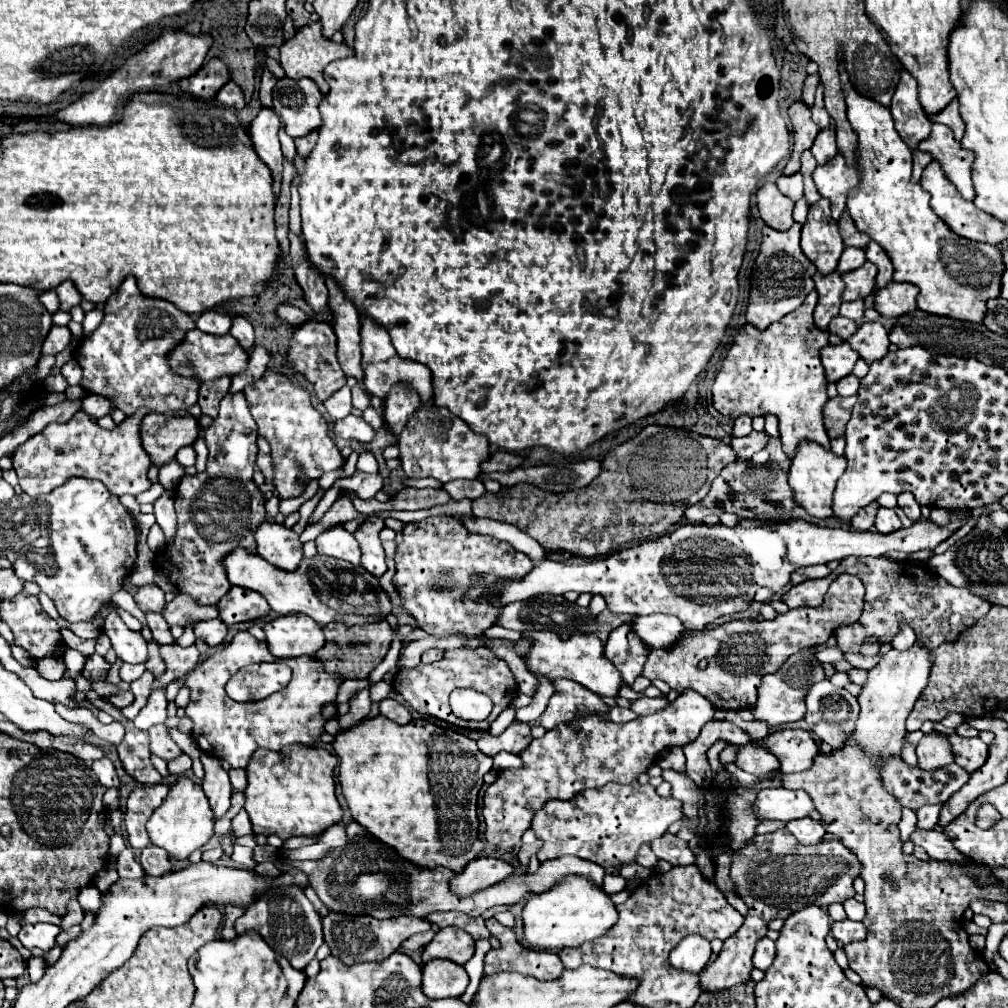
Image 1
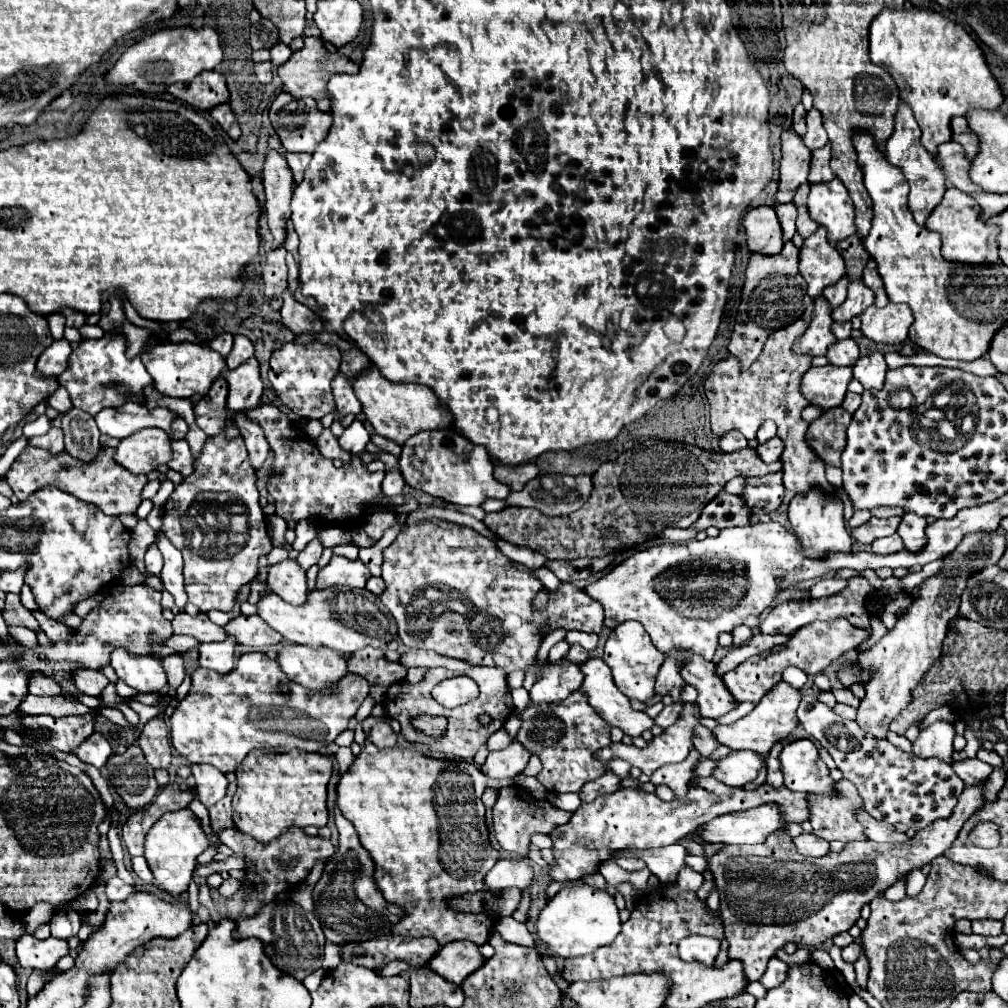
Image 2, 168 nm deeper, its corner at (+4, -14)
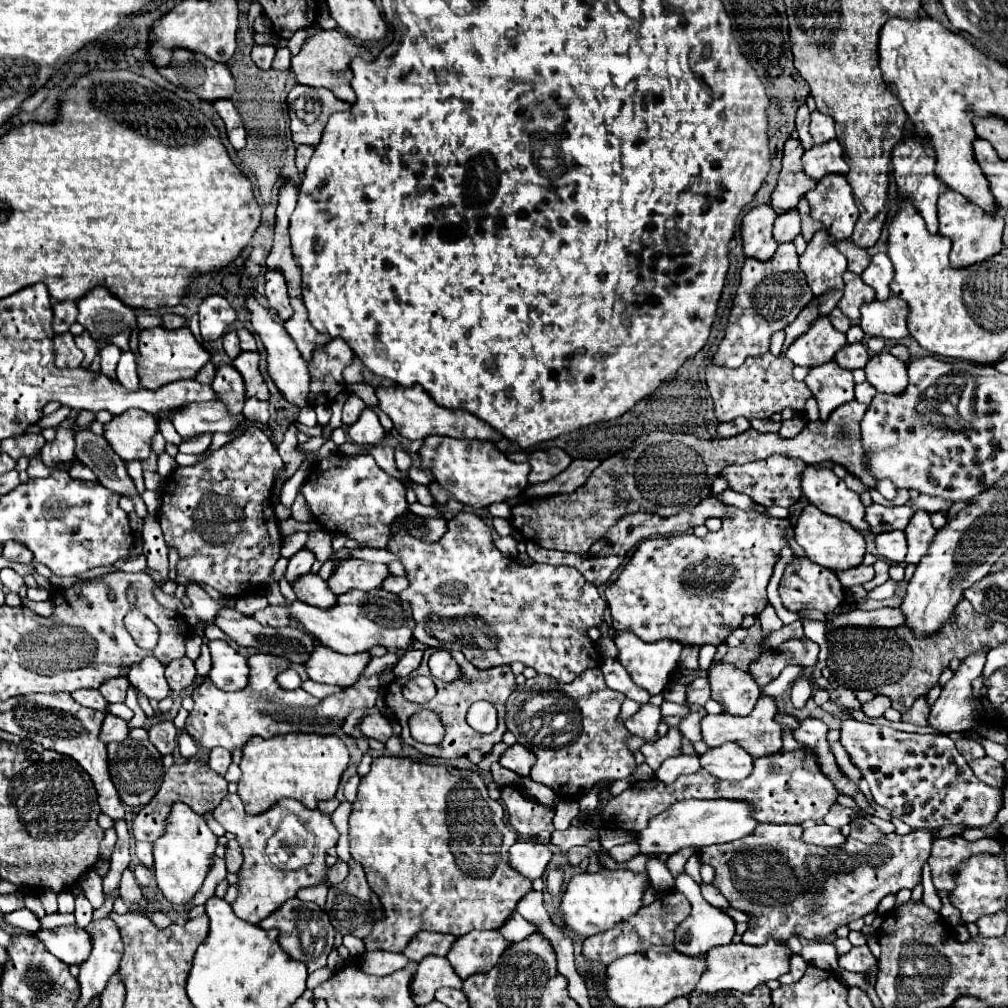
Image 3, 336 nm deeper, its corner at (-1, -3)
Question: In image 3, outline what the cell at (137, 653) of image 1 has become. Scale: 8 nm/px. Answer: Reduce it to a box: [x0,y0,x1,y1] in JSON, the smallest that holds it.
[127,657,169,699]

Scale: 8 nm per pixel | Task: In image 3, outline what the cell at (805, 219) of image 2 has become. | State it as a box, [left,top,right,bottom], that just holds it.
[801,215,823,241]

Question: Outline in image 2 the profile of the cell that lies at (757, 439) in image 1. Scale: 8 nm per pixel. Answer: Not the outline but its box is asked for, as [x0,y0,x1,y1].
[758,438,782,462]

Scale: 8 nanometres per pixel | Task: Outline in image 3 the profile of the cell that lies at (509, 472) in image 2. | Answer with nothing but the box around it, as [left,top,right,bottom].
[509,449,571,483]

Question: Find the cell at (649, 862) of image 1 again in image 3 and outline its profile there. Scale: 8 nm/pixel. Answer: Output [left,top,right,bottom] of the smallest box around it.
[609,841,639,863]

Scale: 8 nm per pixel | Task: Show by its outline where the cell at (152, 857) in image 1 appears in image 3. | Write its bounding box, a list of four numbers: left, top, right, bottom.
[135,843,153,867]

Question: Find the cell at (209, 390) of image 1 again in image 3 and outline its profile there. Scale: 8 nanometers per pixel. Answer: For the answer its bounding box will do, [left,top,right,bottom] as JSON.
[211,365,245,415]

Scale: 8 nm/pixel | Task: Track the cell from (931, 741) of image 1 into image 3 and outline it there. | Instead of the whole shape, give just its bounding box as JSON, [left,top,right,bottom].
[927,651,987,735]

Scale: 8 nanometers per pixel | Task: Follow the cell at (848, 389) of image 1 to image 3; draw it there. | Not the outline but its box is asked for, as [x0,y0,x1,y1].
[855,383,875,405]

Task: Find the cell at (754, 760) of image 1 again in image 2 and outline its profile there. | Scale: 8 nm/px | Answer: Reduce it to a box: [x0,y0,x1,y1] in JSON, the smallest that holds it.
[712,750,764,786]

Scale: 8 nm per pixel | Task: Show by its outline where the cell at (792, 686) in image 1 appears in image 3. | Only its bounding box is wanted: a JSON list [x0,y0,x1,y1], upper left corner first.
[701,697,781,757]

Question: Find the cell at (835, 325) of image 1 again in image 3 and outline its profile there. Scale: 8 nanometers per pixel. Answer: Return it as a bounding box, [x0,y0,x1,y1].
[835,341,869,369]

